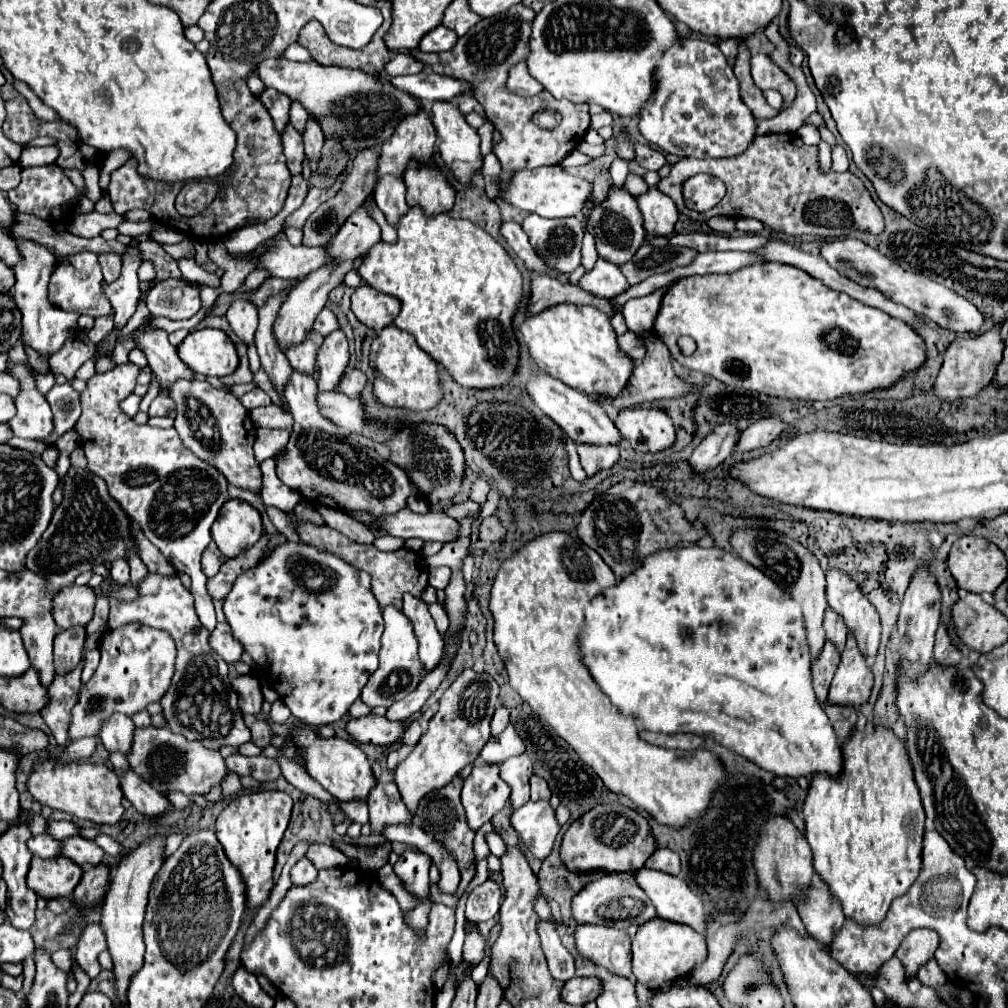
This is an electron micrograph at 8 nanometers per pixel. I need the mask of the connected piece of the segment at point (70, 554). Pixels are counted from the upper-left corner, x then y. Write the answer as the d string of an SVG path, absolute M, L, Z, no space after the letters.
M70 466L68 474L64 476L62 496L64 498L54 510L52 522L42 540L26 558L26 568L46 580L46 590L60 592L62 588L74 584L78 574L92 570L96 564L114 562L118 558L128 560L130 552L140 554L140 548L130 532L132 520L108 494L108 486L100 476L88 468Z

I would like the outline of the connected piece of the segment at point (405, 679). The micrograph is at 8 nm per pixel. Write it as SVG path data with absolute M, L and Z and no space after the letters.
M384 608L384 634L382 634L382 648L378 654L378 670L370 676L368 684L362 690L362 700L364 704L368 704L370 708L374 706L390 706L396 700L402 700L404 696L408 696L416 686L418 680L422 678L422 664L418 664L418 642L414 640L414 632L410 628L408 618L394 608Z

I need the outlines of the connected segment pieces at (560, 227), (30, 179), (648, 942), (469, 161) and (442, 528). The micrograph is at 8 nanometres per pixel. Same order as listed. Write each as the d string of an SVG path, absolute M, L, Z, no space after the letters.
M528 214L522 222L532 248L560 272L572 272L580 266L582 222L578 218L548 220L538 214Z
M46 164L46 166L32 166L32 168L24 168L22 170L22 182L18 184L18 188L8 192L8 200L16 206L18 212L22 214L34 214L38 218L44 218L48 222L56 222L56 220L64 220L66 212L62 210L62 204L76 198L78 190L74 188L74 184L70 182L70 178L62 172L62 168L58 164Z
M652 918L644 922L632 938L632 974L638 984L650 990L666 988L674 980L688 976L702 960L706 960L706 938L686 924Z
M434 102L432 106L432 122L436 128L436 136L438 136L438 152L446 164L446 168L452 172L452 176L460 182L460 184L470 184L472 178L476 174L480 174L482 170L482 154L480 154L480 136L476 134L474 128L470 128L464 120L464 116L460 114L460 110L450 102L450 104L442 104L442 102Z
M410 508L396 512L394 516L390 516L390 520L382 520L382 528L386 528L386 534L404 540L420 538L420 540L432 540L442 544L456 542L460 534L460 522L450 518L448 514L442 512L416 514Z

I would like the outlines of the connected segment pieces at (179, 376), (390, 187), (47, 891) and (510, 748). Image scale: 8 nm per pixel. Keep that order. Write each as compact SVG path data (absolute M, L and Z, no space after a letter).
M148 314L144 324L132 334L136 348L146 354L148 366L160 384L160 392L168 392L178 380L194 380L194 372L182 364L176 348L168 342L168 334L164 330L150 328L150 320L152 316Z
M384 176L382 180L378 180L378 184L374 188L376 206L384 212L388 224L394 228L398 228L400 218L408 212L408 204L404 200L404 194L406 194L404 182L394 180L392 176Z
M62 854L48 860L34 856L28 870L28 886L44 900L70 896L82 878L82 872L84 870L78 864Z
M508 724L504 728L502 734L492 736L488 740L488 744L482 748L478 762L486 762L486 764L502 764L506 758L510 756L518 756L526 752L526 744L522 740L522 736L516 732L516 728L512 724Z

